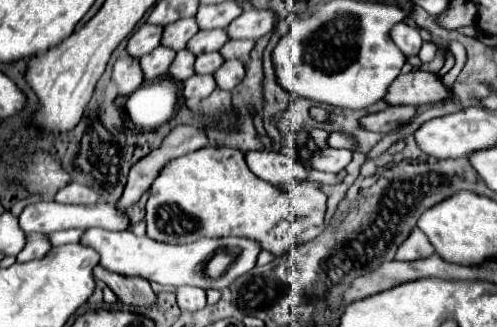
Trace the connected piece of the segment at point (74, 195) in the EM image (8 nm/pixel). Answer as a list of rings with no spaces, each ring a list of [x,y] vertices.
[[[77,182],[65,186],[55,196],[55,202],[61,202],[61,204],[95,204],[97,200],[99,200],[99,192]]]

